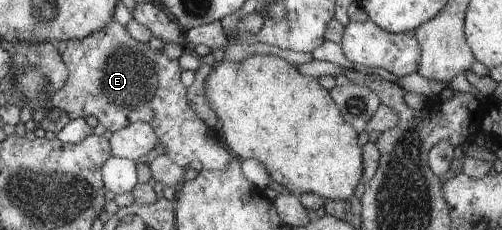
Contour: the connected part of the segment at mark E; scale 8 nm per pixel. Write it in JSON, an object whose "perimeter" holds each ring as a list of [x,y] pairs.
{"perimeter":[[[114,21],[114,23],[109,23],[108,26],[104,27],[104,29],[101,29],[100,31],[95,31],[86,39],[70,39],[70,41],[67,41],[66,45],[66,51],[62,53],[61,58],[64,60],[64,63],[66,63],[68,77],[66,80],[66,85],[64,85],[62,89],[55,91],[54,95],[52,95],[50,99],[54,108],[64,111],[64,113],[68,115],[68,119],[71,120],[75,120],[76,118],[96,117],[99,123],[102,123],[102,125],[104,125],[108,131],[112,132],[120,131],[134,122],[148,123],[148,125],[154,129],[154,133],[156,133],[159,143],[164,147],[164,155],[168,155],[168,157],[170,157],[174,163],[180,165],[180,167],[186,167],[190,165],[192,161],[200,161],[203,169],[214,171],[218,169],[218,171],[226,171],[226,167],[230,165],[230,161],[232,161],[232,157],[234,155],[222,143],[216,143],[214,141],[214,138],[211,137],[212,129],[209,128],[189,106],[186,95],[188,88],[182,85],[181,73],[183,72],[183,69],[180,68],[178,59],[168,59],[163,50],[152,49],[152,47],[150,47],[148,44],[143,44],[141,41],[134,39],[128,28],[126,26],[122,26],[117,21]]]}

